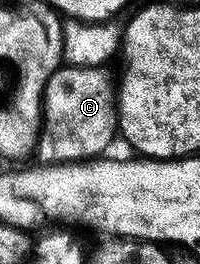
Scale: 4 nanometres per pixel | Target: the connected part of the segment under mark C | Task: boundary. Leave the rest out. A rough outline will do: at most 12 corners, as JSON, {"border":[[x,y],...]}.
{"border":[[103,66],[43,92],[43,164],[102,157],[119,132],[117,84]]}

